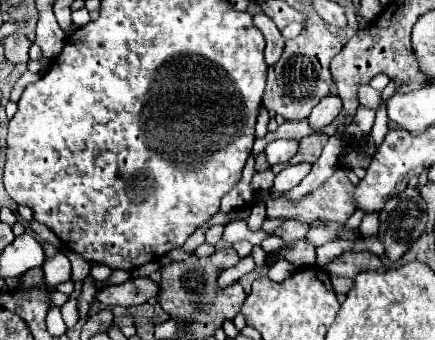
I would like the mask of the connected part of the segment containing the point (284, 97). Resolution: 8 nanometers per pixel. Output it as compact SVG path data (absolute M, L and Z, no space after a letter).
M325 22L307 24L297 38L285 40L285 50L281 60L269 68L263 106L269 112L283 116L285 120L305 120L313 110L313 106L323 96L327 96L331 84L329 62L335 54L339 54L341 48L343 44L333 32L329 32Z

